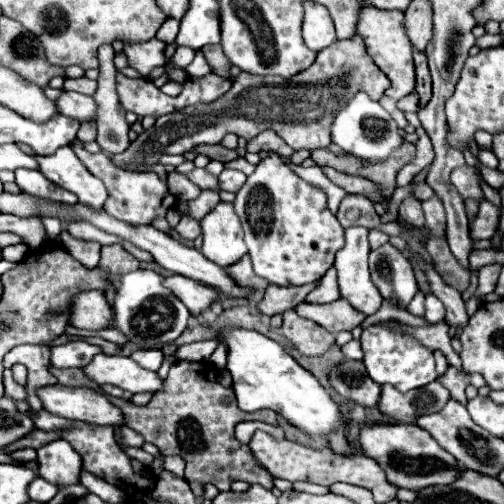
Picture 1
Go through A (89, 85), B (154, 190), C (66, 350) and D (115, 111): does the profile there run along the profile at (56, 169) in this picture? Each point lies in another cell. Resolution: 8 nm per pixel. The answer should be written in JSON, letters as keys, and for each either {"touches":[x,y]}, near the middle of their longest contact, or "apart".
{"A":"apart","B":{"touches":[91,173]},"C":"apart","D":"apart"}

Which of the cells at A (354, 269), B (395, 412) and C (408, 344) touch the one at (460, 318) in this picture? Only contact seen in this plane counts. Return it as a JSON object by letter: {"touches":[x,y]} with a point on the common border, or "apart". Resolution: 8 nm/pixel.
{"A":"apart","B":"apart","C":"apart"}

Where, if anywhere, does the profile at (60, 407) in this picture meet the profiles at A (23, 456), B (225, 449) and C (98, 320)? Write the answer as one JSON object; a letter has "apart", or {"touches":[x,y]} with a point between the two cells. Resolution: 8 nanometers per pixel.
{"A":"apart","B":{"touches":[115,407]},"C":"apart"}

